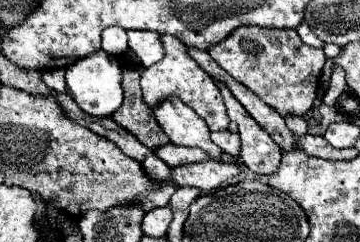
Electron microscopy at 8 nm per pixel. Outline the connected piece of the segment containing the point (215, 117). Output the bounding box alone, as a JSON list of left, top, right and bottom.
[141,35,231,131]

